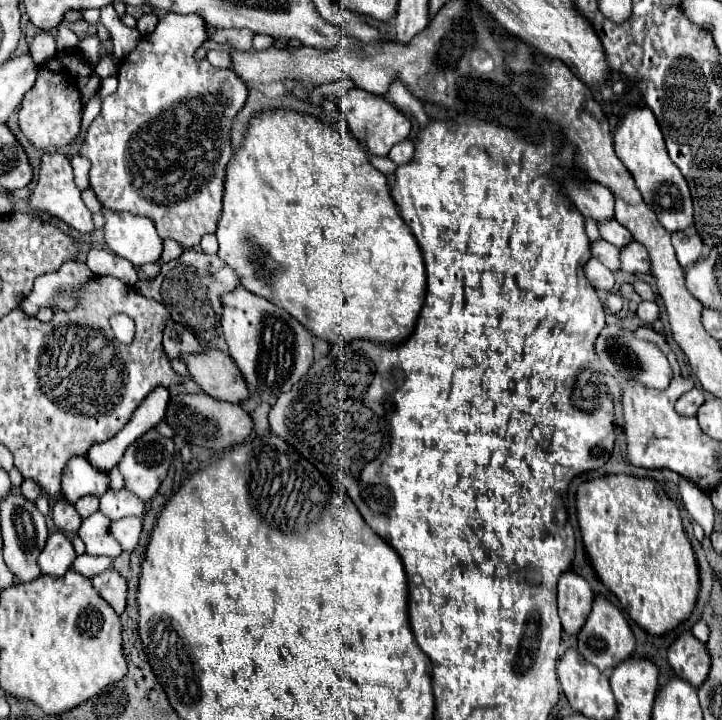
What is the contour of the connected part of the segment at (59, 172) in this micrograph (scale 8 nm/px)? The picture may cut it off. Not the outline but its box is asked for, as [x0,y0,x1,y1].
[29,151,95,233]

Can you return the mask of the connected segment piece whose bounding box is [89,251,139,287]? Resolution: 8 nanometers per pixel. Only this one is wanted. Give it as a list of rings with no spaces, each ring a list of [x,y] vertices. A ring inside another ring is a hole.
[[[95,251],[89,263],[91,271],[97,275],[113,275],[117,279],[121,279],[125,285],[135,285],[137,279],[137,269],[133,267],[133,263],[129,263],[123,257],[117,257],[109,251]]]

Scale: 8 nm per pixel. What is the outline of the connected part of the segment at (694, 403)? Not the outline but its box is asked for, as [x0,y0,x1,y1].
[675,389,705,417]

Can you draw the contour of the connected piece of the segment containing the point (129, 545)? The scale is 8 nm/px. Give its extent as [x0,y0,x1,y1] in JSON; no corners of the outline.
[111,517,141,553]

